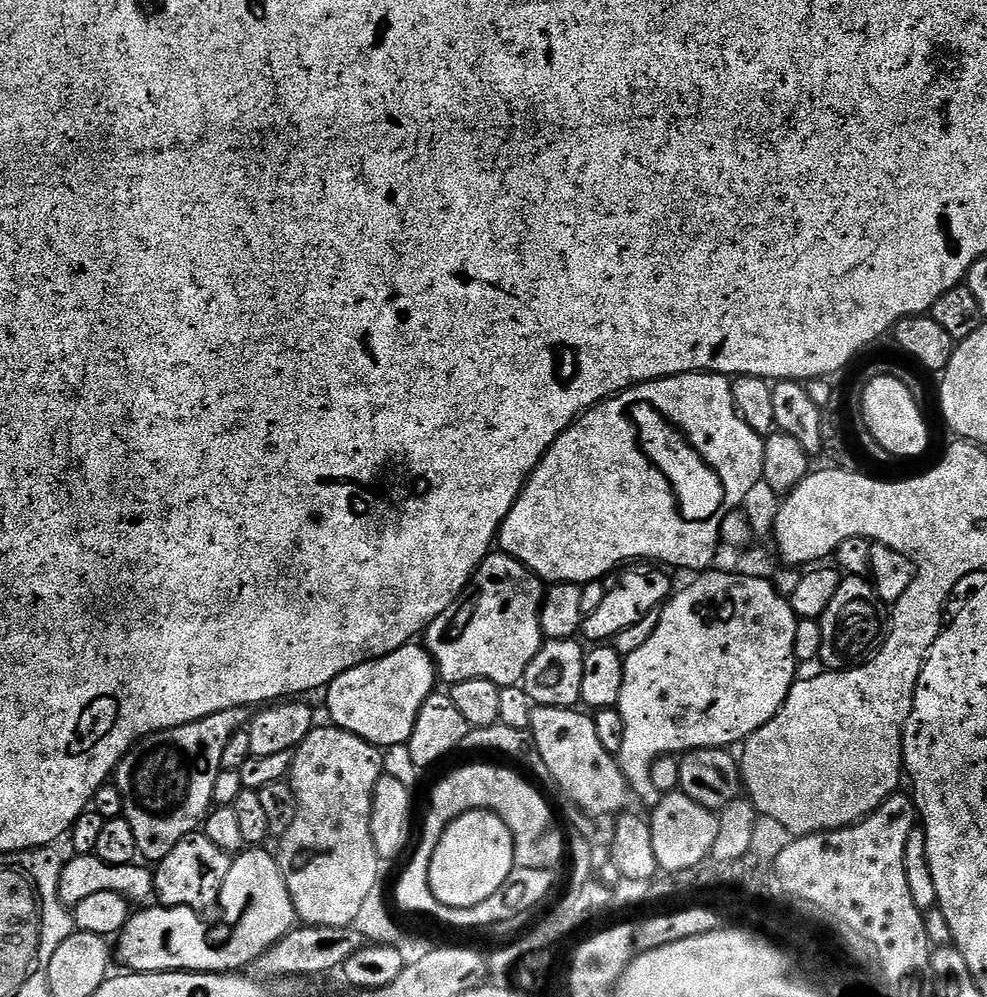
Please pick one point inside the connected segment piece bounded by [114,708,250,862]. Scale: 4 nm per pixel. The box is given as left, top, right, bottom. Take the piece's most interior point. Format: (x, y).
(166, 780)

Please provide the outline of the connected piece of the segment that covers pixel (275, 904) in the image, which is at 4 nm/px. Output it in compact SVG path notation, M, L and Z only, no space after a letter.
M252 846L233 859L214 912L216 917L209 924L194 908L155 906L144 908L141 912L133 911L118 934L120 956L129 964L127 967L134 972L239 972L247 969L247 964L248 967L255 965L262 953L270 950L270 946L277 944L298 924L294 902L290 898L290 890L286 890L277 857L264 850L263 847Z

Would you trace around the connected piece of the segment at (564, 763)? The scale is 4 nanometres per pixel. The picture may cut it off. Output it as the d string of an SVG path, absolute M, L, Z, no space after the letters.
M536 706L530 714L530 726L527 731L531 732L534 746L538 746L538 754L542 754L542 762L546 762L556 788L564 791L582 811L588 812L584 814L592 818L601 818L600 816L612 818L627 809L624 807L627 806L628 800L630 801L630 789L620 769L620 761L602 747L602 742L594 731L592 716L587 711L576 708Z

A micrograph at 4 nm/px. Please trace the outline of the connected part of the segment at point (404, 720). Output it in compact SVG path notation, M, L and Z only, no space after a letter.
M416 642L404 644L398 650L354 666L332 680L326 689L328 716L332 719L329 721L381 750L407 744L418 710L422 710L422 702L432 695L437 684L436 666L427 648Z

